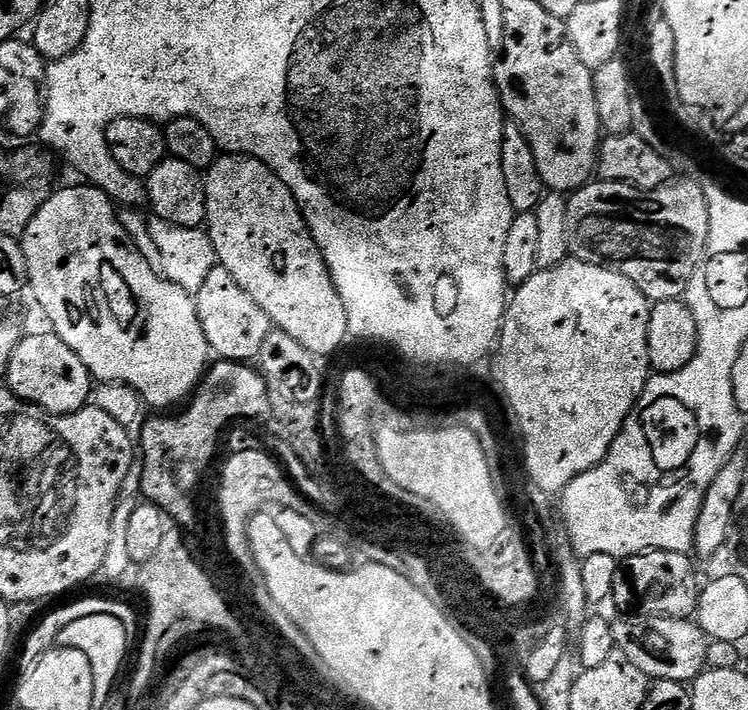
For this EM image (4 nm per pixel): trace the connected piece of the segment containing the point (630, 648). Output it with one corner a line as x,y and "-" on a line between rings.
639,614
633,620
616,620
612,625
619,655
634,662
653,681
679,680
691,682
705,671
708,663
709,639
695,619
679,620
651,614

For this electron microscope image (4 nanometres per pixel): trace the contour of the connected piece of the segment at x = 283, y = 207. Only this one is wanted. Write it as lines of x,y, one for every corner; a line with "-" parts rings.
243,154
221,155
216,163
207,169
203,181
204,192
208,196
206,231
209,238
212,239
219,267
230,270
230,274
234,274
234,282
238,282
238,286
242,286
242,290
246,290
246,294
250,294
250,298
254,298
254,302
258,302
258,306
262,306
262,310
266,310
266,314
272,319
273,325
279,331
290,334
290,338
294,338
294,342
302,342
302,346
306,346
306,350
313,352
317,358
324,358
324,356
330,355
331,352
338,351
343,346
344,339
349,339
350,336
346,306
334,286
332,275
328,273
328,267
324,264
324,259
314,242
312,232
308,228
308,223
304,220
301,205
296,203
296,199
292,196
290,189
276,177
276,173
263,160
258,160
255,156
246,156

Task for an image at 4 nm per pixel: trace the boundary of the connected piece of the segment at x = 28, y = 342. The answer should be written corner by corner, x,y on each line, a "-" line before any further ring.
55,334
25,335
21,339
8,364
6,384
12,387
14,395
21,396
28,403
25,405
35,406
53,416
68,416
85,407
94,387
92,375
86,370
82,358
78,358
78,354
74,354
74,350

